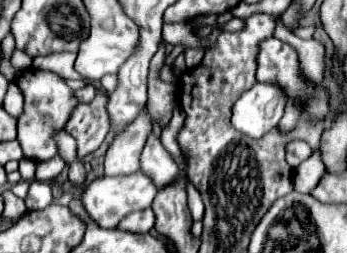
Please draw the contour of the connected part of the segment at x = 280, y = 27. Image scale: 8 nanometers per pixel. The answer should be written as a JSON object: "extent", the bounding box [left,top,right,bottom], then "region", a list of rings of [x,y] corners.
{"extent":[275,20,325,85],"region":[[[277,20],[275,38],[287,42],[289,46],[293,46],[297,50],[303,80],[309,82],[309,84],[320,85],[323,80],[323,70],[325,70],[325,64],[323,64],[325,50],[323,50],[323,46],[315,40],[297,38],[291,30],[285,28],[285,24],[281,20]]]}

